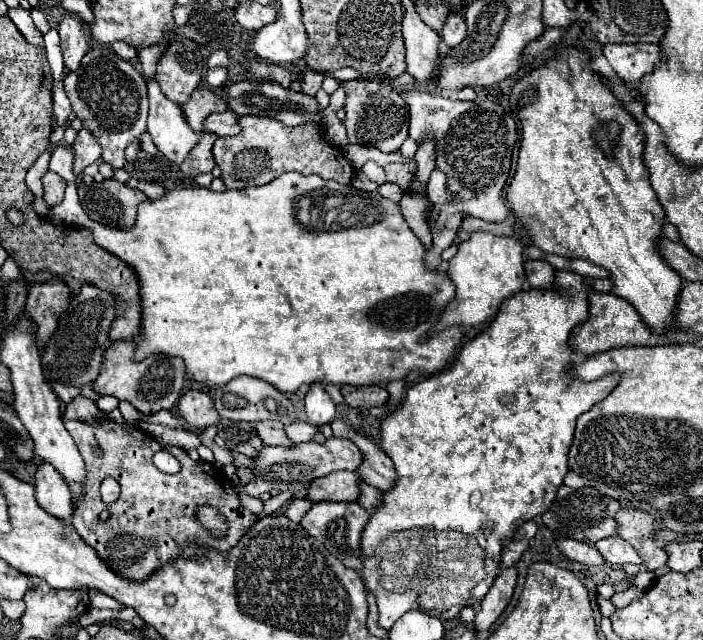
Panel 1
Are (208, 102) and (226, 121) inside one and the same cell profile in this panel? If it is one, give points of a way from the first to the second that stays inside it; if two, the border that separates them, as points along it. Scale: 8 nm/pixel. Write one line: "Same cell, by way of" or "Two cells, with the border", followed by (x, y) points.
Two cells, with the border (204, 131), (204, 121), (211, 114), (221, 113), (227, 111), (228, 109)

